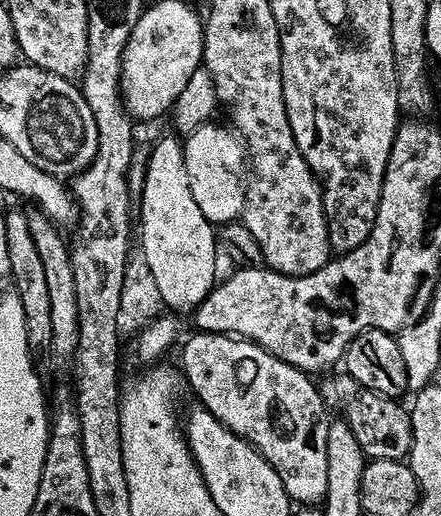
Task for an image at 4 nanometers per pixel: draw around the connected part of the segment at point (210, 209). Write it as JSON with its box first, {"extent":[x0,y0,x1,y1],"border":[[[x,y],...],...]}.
{"extent":[183,125,247,225],"border":[[[206,125],[184,140],[183,148],[190,178],[191,193],[203,211],[203,216],[214,225],[232,224],[242,218],[245,210],[247,183],[241,180],[241,170],[247,167],[247,147],[236,130]]]}

